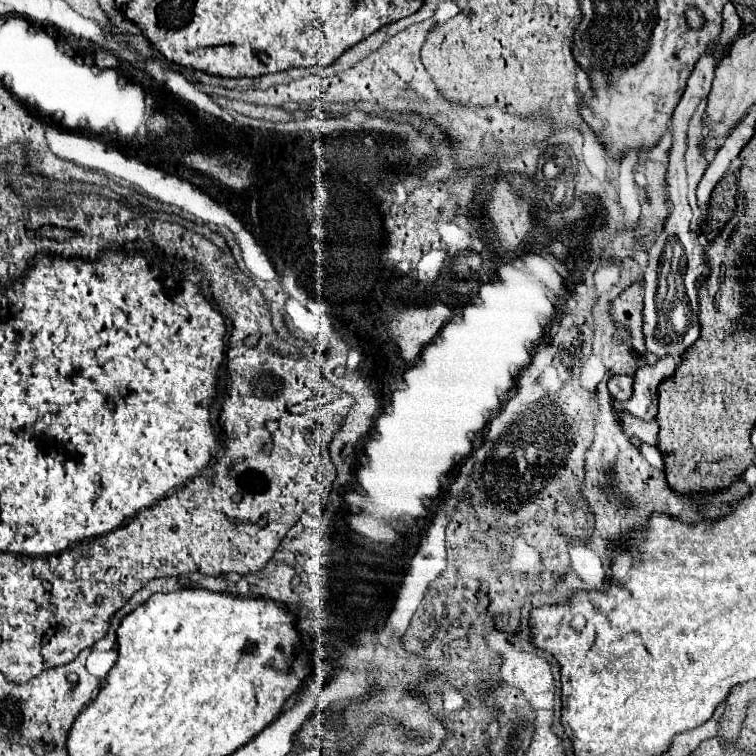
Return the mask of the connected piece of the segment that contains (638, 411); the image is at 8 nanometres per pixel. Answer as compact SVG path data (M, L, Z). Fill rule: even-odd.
M663 356L655 364L645 364L635 372L633 394L627 400L613 400L615 412L629 412L643 420L653 420L657 414L657 384L675 372L677 360Z

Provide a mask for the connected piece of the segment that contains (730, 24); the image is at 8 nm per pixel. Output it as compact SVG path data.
M727 2L723 8L723 32L727 34L727 38L735 38L739 28L741 28L741 20L735 12L735 6L731 2Z

